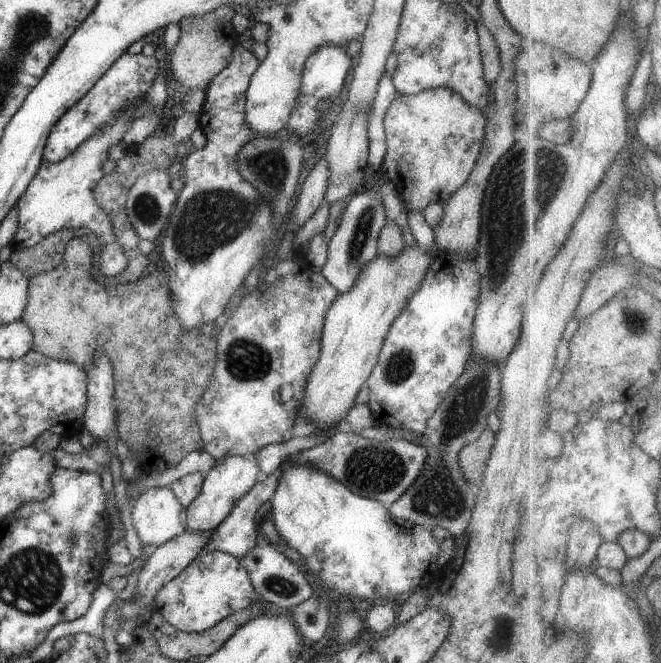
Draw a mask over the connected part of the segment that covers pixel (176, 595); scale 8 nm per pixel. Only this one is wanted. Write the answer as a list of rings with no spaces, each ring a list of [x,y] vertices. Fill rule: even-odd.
[[[204,550],[156,593],[152,610],[162,614],[174,628],[197,633],[234,612],[248,608],[258,599],[248,571],[240,564],[239,558],[220,551]]]

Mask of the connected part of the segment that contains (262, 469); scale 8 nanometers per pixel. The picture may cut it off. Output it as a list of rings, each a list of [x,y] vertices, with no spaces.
[[[340,420],[338,426],[334,425],[329,429],[320,429],[312,432],[309,436],[296,437],[288,442],[278,444],[272,443],[263,446],[255,452],[255,459],[259,464],[259,474],[257,482],[262,482],[262,478],[267,477],[271,472],[278,470],[284,460],[292,455],[298,455],[303,451],[314,448],[322,444],[328,437],[334,436],[336,433],[346,432],[346,420]]]

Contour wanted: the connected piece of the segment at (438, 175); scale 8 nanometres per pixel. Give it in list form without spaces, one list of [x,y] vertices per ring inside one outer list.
[[[436,87],[412,95],[395,98],[383,120],[387,136],[387,152],[380,166],[381,176],[394,184],[406,209],[423,210],[432,202],[444,204],[470,176],[485,142],[486,110],[468,104],[450,87]]]

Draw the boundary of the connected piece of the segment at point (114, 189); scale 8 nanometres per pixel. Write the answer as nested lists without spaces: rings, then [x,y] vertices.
[[[149,135],[141,144],[134,144],[127,149],[126,156],[116,161],[116,169],[111,174],[105,174],[93,189],[95,201],[106,211],[106,214],[111,220],[111,225],[120,246],[127,254],[128,264],[122,272],[115,274],[113,277],[108,277],[105,281],[107,285],[117,285],[122,283],[135,283],[140,276],[144,276],[146,268],[148,268],[148,258],[141,253],[139,249],[139,242],[141,238],[136,234],[132,228],[130,221],[126,214],[126,201],[129,190],[136,182],[136,179],[146,174],[148,171],[159,170],[166,171],[176,163],[176,150],[178,142],[172,140],[172,136],[156,136]]]

